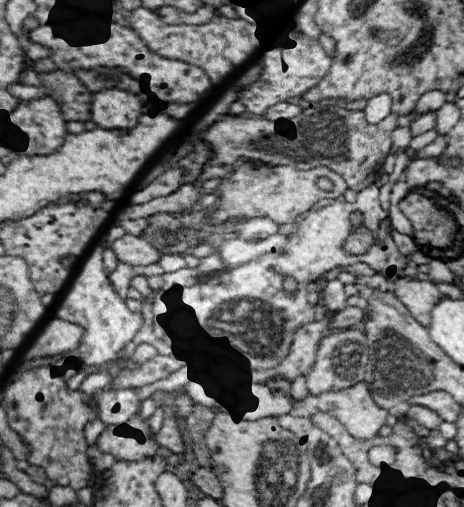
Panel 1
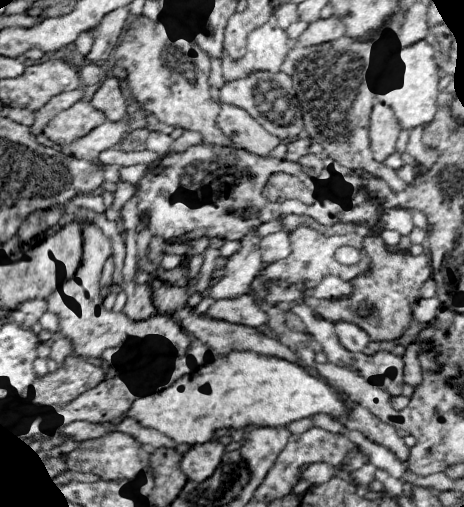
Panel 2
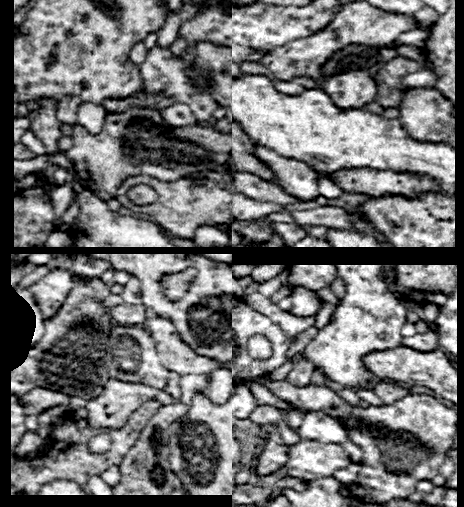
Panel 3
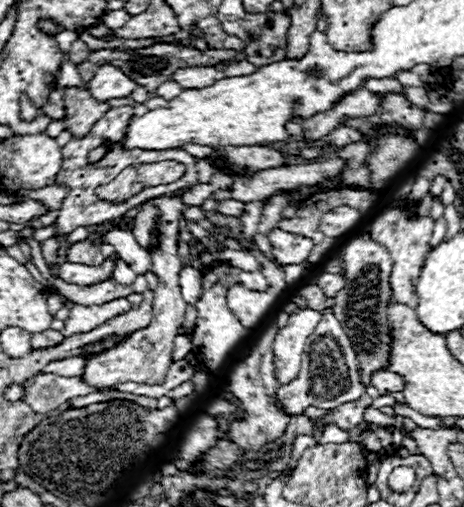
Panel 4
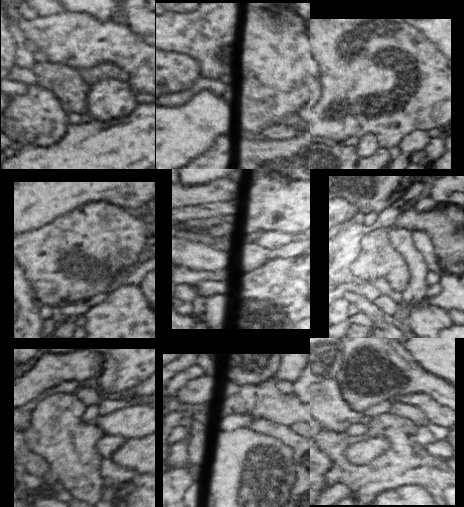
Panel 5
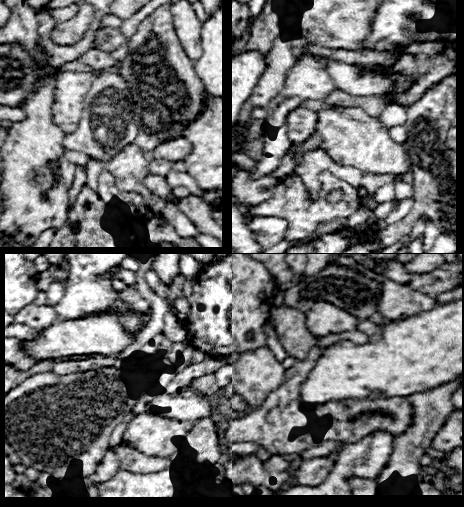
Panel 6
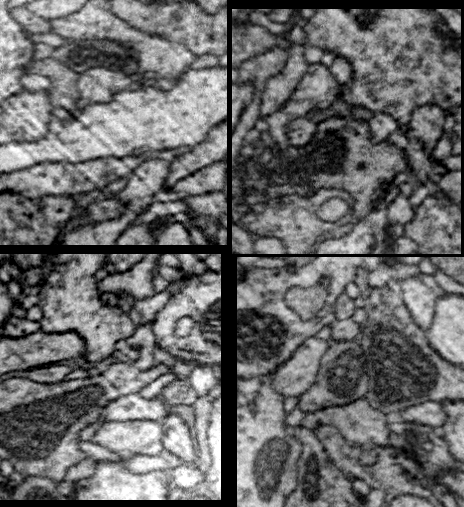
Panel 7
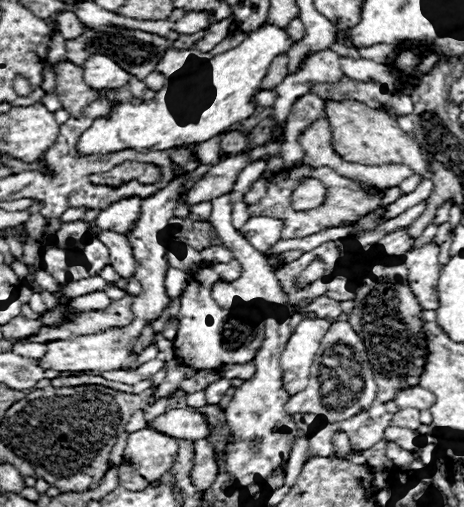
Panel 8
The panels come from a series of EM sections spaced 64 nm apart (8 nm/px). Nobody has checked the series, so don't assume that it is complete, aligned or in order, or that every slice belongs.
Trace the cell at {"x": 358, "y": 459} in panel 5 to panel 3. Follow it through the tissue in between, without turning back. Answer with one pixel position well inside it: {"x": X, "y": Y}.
{"x": 99, "y": 444}

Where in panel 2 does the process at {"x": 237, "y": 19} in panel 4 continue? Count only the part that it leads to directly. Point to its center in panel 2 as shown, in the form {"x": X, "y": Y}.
{"x": 355, "y": 459}

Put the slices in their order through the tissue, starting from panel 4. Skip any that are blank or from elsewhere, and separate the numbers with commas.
4, 8, 6, 2, 7, 3, 1, 5

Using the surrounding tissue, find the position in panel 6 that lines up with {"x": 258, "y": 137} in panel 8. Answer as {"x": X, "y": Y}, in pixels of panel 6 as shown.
{"x": 260, "y": 143}

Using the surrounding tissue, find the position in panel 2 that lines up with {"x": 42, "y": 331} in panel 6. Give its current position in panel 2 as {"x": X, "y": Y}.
{"x": 29, "y": 294}

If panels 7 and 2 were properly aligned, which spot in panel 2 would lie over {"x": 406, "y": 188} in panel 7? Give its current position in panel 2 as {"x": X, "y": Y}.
{"x": 420, "y": 238}

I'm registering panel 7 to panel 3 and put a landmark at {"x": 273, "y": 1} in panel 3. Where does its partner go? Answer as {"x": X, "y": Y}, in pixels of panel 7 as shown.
{"x": 181, "y": 0}

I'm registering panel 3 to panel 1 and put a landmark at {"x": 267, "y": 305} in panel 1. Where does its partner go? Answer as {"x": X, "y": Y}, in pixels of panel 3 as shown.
{"x": 200, "y": 302}

